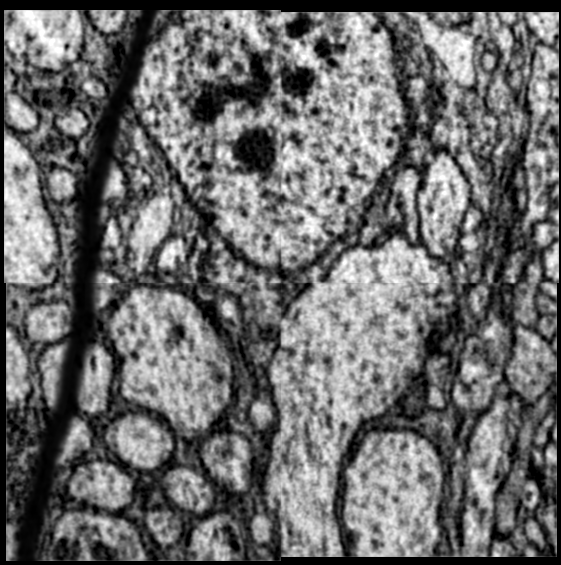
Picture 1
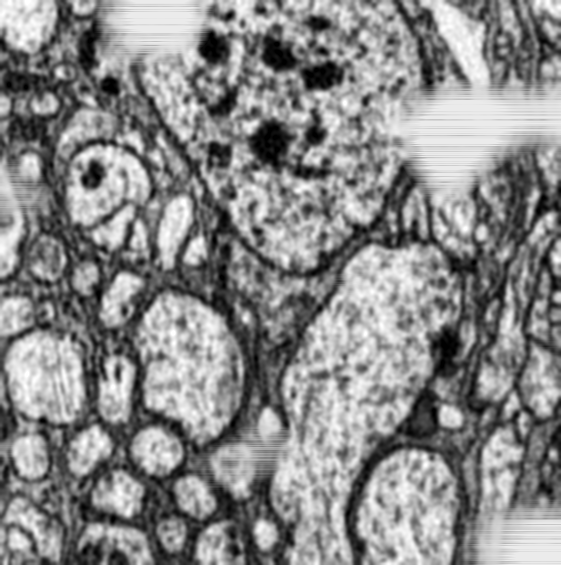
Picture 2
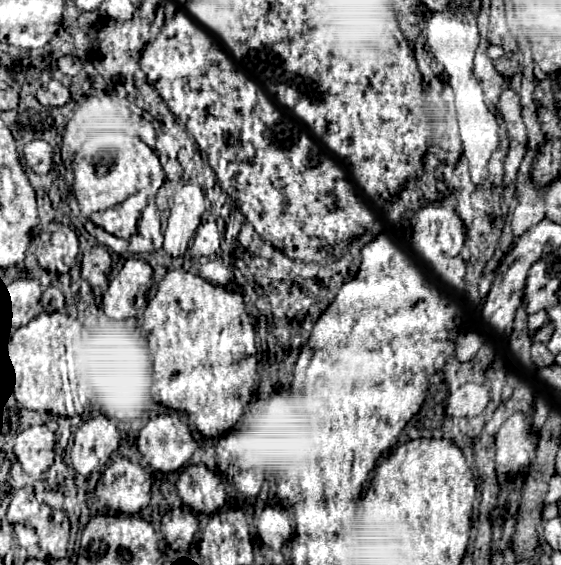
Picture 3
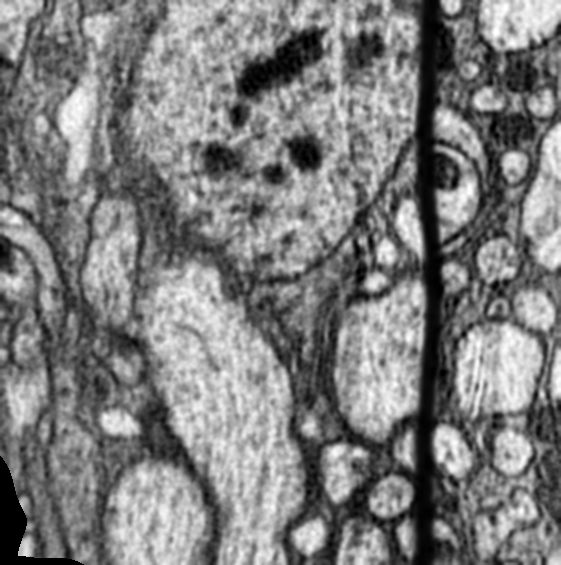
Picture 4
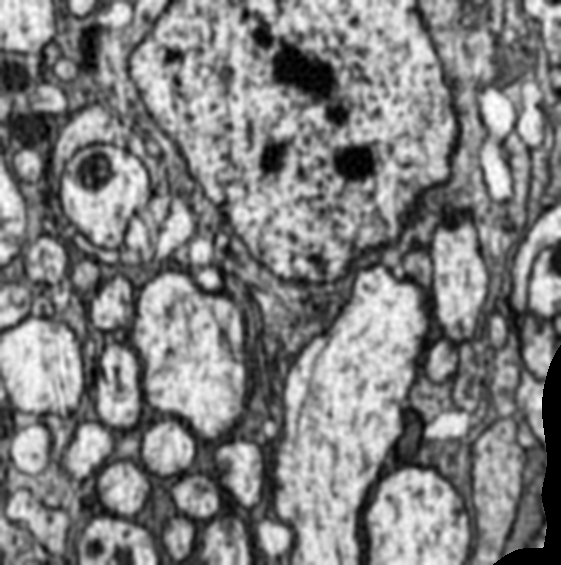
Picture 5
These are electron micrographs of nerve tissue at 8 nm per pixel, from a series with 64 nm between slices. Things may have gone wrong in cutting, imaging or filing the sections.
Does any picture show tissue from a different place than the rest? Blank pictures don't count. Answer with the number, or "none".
none

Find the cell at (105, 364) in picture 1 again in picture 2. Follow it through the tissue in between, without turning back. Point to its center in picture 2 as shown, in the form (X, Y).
(115, 385)

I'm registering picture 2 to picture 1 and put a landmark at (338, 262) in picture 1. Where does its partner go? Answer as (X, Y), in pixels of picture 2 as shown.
(353, 254)

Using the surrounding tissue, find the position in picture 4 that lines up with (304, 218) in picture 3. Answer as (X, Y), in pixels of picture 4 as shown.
(287, 232)

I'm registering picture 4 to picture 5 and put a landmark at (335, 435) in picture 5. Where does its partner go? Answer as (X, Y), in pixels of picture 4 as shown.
(238, 435)

